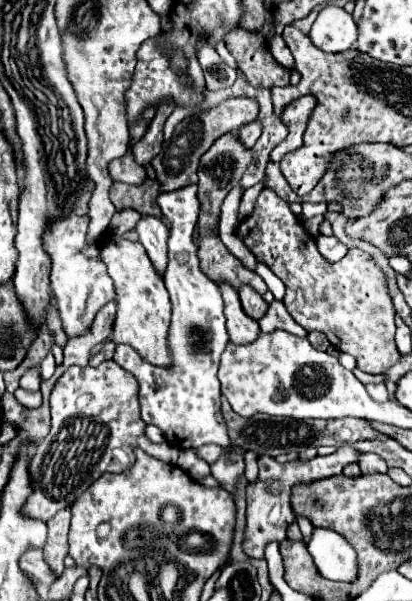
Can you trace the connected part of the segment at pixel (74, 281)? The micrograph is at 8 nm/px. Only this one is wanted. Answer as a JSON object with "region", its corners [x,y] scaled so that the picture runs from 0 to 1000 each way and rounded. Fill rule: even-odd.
{"region":[[[165,356],[165,363],[136,363],[136,369],[126,369],[117,383],[107,383],[107,416],[117,416],[117,426],[126,433],[121,476],[141,496],[150,539],[170,562],[204,556],[223,539],[233,519],[252,506],[282,496],[277,469],[272,463],[262,463],[252,439],[243,433],[243,416],[267,396],[267,386],[252,389],[252,396],[223,403],[223,409],[214,409],[209,389],[214,389],[214,359],[189,356]]]}

